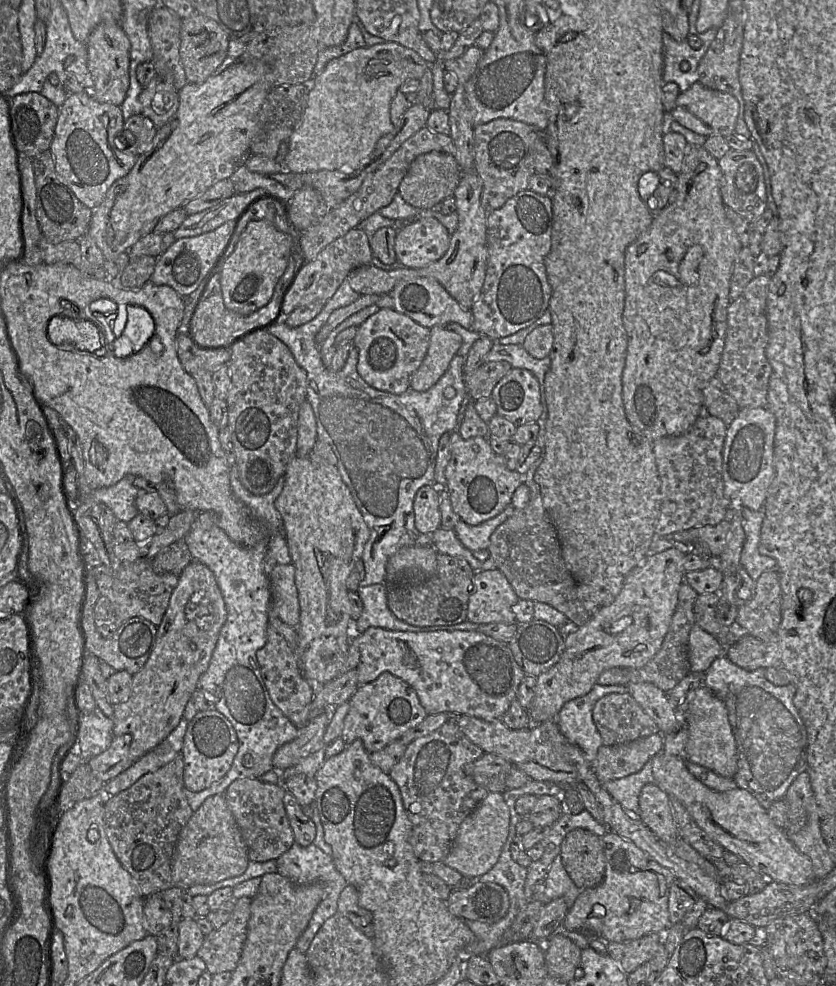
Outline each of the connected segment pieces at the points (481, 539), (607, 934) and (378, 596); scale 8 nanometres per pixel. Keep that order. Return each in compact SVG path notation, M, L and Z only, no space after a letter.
M509 504L496 516L477 525L471 525L459 519L454 532L460 542L469 550L487 549L493 531L514 513L515 508Z
M614 831L601 837L606 857L603 882L582 890L563 921L571 931L586 931L609 942L625 942L651 933L661 933L672 925L669 913L669 896L677 876L660 865L631 840Z
M377 583L359 586L358 594L362 598L364 609L355 621L357 633L362 633L370 627L381 627L389 630L402 631L454 631L477 630L478 624L465 620L459 624L423 626L409 624L398 619L387 604L387 583Z

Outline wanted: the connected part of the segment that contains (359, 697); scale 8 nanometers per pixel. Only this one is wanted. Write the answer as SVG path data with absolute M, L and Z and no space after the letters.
M388 671L381 673L372 682L359 685L348 703L349 710L344 718L340 737L346 745L356 739L361 740L368 753L378 751L390 742L400 739L406 731L419 724L427 716L427 712L421 705L416 691L406 681Z

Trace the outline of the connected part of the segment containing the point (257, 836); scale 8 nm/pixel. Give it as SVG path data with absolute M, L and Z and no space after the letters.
M246 777L233 781L225 792L251 861L276 860L294 843L294 833L283 802L285 790L282 783L267 783L257 777Z

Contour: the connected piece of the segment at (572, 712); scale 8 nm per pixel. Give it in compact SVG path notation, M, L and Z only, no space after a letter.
M596 683L587 694L567 701L557 715L556 723L561 733L571 744L578 746L585 753L586 758L593 762L593 769L598 750L603 745L602 737L593 721L595 704L607 694L624 692L629 692L625 685L601 685Z

